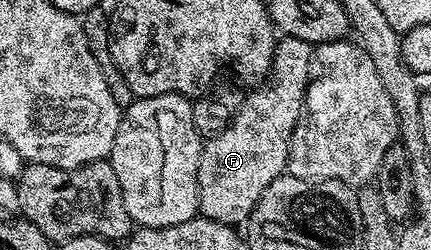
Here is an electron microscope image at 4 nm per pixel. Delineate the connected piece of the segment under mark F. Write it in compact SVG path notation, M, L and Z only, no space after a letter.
M283 37L275 45L274 62L264 84L251 89L254 91L241 99L234 119L203 145L198 156L198 209L201 217L227 224L242 224L249 218L264 188L286 170L290 135L303 117L306 83L311 77L311 43Z

